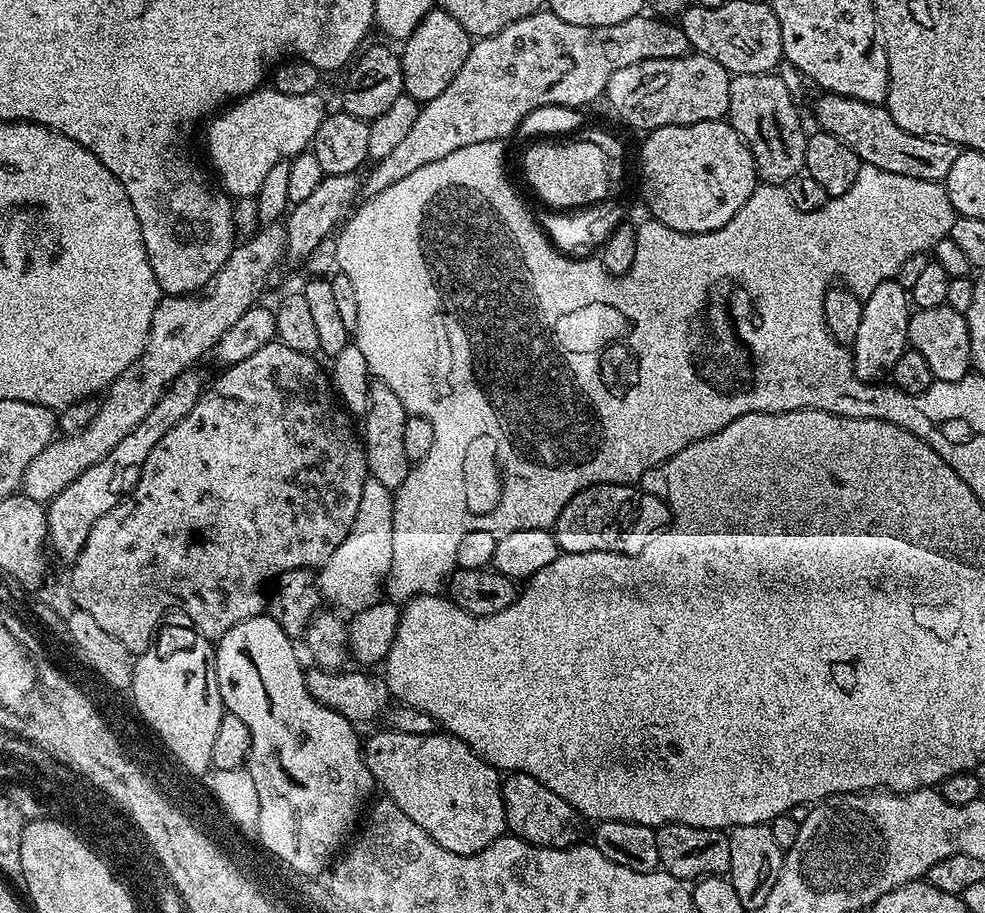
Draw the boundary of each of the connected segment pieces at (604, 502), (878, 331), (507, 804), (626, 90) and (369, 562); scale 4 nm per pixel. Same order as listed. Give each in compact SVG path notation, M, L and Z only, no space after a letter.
M595 484L570 498L554 525L561 552L607 552L615 549L634 511L633 489L626 484Z
M893 278L884 280L864 300L862 322L858 326L858 338L850 345L854 370L858 378L869 382L879 381L880 375L887 373L902 358L909 347L908 317L910 315L910 292Z
M513 772L503 777L500 785L502 802L504 803L504 822L511 835L522 838L539 848L570 848L581 843L580 813L570 806L570 802L562 802L554 790L546 790L542 782L530 778L530 774Z
M689 54L678 58L643 60L618 70L608 80L606 100L632 128L665 128L724 120L730 106L732 76L714 58Z
M371 478L366 481L362 486L362 498L358 501L358 514L354 514L354 526L350 526L350 534L346 534L342 546L330 554L327 562L320 565L320 594L327 603L329 600L333 604L329 604L333 609L355 614L381 603L384 579L394 558L393 495L393 489L382 486L382 482Z

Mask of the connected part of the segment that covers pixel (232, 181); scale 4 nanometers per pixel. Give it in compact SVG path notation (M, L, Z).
M261 86L248 96L229 103L219 114L213 115L207 121L208 156L212 159L211 171L220 175L219 183L223 191L233 198L256 197L260 192L262 182L266 182L266 174L278 166L278 162L292 160L301 155L311 145L314 134L318 134L318 126L322 126L326 115L324 100L316 90L295 91L281 90L276 86Z

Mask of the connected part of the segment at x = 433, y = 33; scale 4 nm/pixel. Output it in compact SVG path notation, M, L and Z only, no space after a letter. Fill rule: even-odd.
M439 10L427 12L418 22L416 29L403 41L398 55L401 62L402 78L404 79L403 91L410 98L427 102L438 98L450 82L454 82L454 74L462 70L462 62L466 62L466 54L470 54L473 37L450 14Z

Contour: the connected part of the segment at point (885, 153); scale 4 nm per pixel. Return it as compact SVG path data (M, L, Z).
M820 94L816 100L816 120L823 131L846 142L863 163L906 178L943 182L946 174L950 174L950 166L954 166L954 158L962 151L961 145L948 140L902 131L887 107L845 96Z

